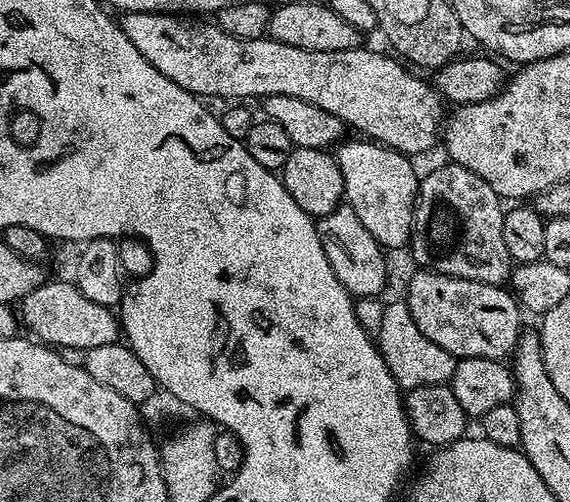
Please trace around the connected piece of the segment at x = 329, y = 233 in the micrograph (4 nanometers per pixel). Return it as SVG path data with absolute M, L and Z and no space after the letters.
M340 204L330 213L319 216L316 232L322 241L326 259L334 269L343 287L355 298L375 298L386 283L386 255L376 238L372 237L366 225L362 224L352 206Z

